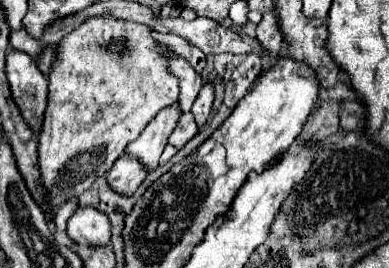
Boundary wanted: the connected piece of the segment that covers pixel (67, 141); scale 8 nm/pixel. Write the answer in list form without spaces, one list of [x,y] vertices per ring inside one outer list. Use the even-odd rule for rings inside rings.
[[[93,16],[79,28],[67,34],[57,46],[57,58],[49,74],[49,104],[43,122],[43,134],[39,136],[39,172],[41,184],[47,192],[49,212],[57,214],[63,202],[79,198],[91,188],[97,174],[105,174],[113,162],[123,154],[125,146],[135,140],[145,124],[161,110],[177,102],[177,80],[167,72],[163,54],[155,48],[151,30],[145,24],[119,20],[113,16]],[[123,40],[123,52],[109,52],[111,42]]]

